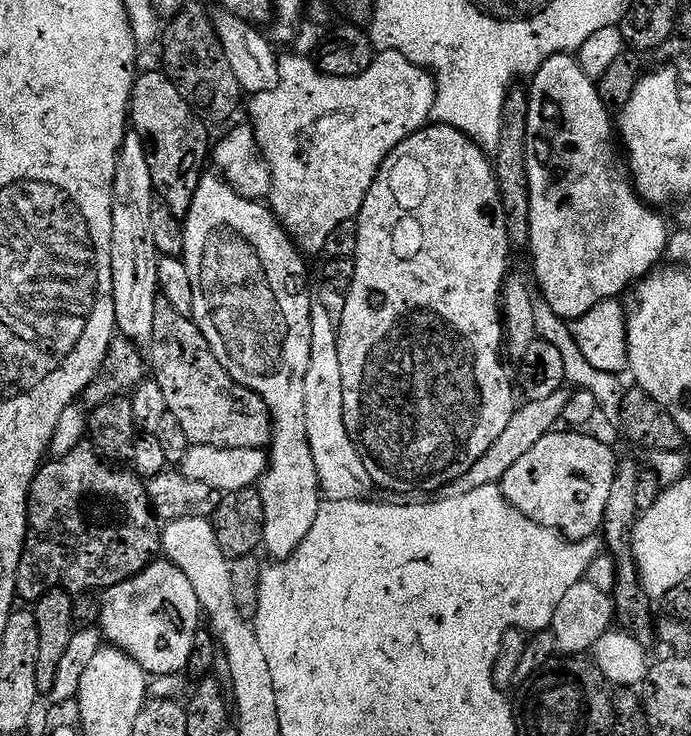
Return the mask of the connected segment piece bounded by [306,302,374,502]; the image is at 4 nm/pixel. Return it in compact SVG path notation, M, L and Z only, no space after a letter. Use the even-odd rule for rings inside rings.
M324 303L312 305L312 341L310 342L310 370L306 374L306 434L318 470L320 491L329 501L367 501L374 485L370 470L356 449L356 443L346 430L344 403L342 402L342 362L338 362L337 321L326 310Z

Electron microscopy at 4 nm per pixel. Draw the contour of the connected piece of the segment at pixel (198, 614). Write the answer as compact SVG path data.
M157 559L134 579L107 589L103 596L104 605L100 608L98 627L103 639L111 647L119 648L130 658L134 658L134 662L138 662L138 666L142 666L152 678L180 674L187 669L188 663L192 661L192 653L198 648L196 631L200 628L200 620L202 624L202 609L198 594L194 594L194 586L190 586L190 578L186 578L186 574L182 574L182 570L178 570L171 560Z

